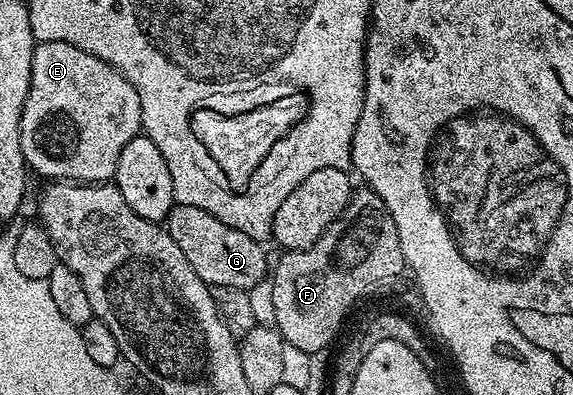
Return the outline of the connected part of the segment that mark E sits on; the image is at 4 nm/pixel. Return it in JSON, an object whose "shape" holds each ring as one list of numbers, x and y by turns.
{"shape":[[43,41,35,44,32,55,32,79,28,87,28,99,24,103,22,112,22,154,27,166,34,169,42,177,50,177,51,182,69,181,71,183,106,183,111,180,116,171,116,163,120,163,120,151,128,147,133,137,139,136,142,127,142,112,140,111,140,95,136,95,136,87,128,83,128,79,119,69,114,69,108,63,104,63,96,55,88,55,88,51,80,51,80,47,72,47,72,43,56,43,55,41]]}

